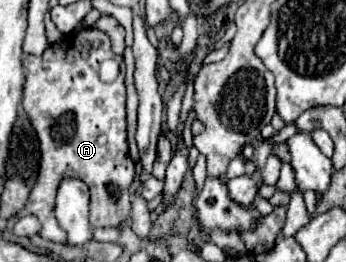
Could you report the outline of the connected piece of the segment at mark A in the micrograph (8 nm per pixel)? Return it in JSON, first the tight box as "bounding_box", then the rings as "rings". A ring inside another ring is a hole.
{"bounding_box":[18,28,134,244],"rings":[[[88,28],[80,32],[66,34],[58,44],[46,48],[40,56],[24,56],[24,112],[32,120],[40,140],[40,170],[34,188],[30,190],[26,206],[18,212],[18,216],[36,216],[42,224],[40,236],[58,244],[66,244],[64,232],[58,228],[58,222],[52,218],[54,198],[58,184],[64,178],[80,178],[90,188],[90,224],[92,228],[118,228],[122,230],[124,222],[130,222],[130,184],[134,180],[134,162],[128,156],[126,142],[126,88],[124,88],[124,60],[114,54],[110,48],[110,36],[98,28]],[[92,42],[100,42],[98,48],[92,48]],[[114,58],[120,64],[120,76],[114,82],[102,82],[98,76],[100,62]]]}

